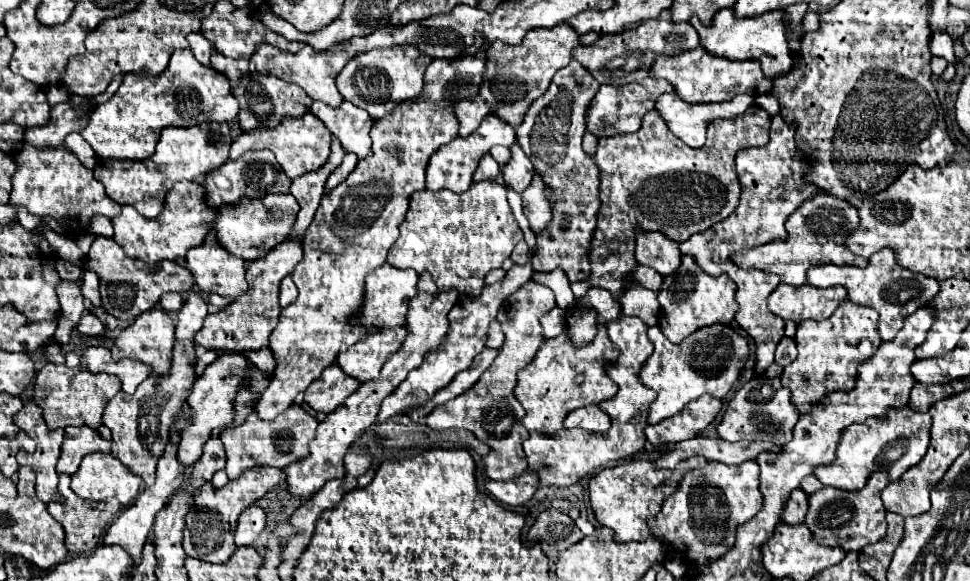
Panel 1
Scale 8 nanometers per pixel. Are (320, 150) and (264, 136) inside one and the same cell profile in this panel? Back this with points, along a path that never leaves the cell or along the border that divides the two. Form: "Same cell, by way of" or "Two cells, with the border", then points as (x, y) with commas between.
Same cell, by way of (320, 145)

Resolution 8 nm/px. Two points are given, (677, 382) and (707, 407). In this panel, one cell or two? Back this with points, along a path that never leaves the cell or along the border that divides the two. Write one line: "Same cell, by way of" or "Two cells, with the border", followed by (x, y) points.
Two cells, with the border (647, 425), (655, 425), (668, 417), (681, 413), (688, 403), (704, 395)

